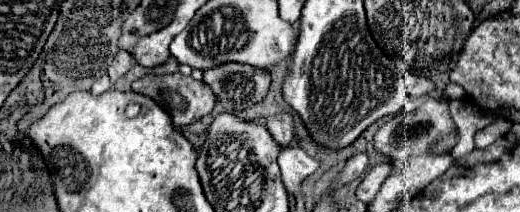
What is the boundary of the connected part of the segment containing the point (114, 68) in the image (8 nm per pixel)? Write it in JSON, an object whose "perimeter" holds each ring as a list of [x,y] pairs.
{"perimeter":[[[118,50],[112,66],[108,68],[108,76],[110,76],[112,84],[116,84],[130,70],[130,66],[132,66],[132,58],[124,50]]]}

